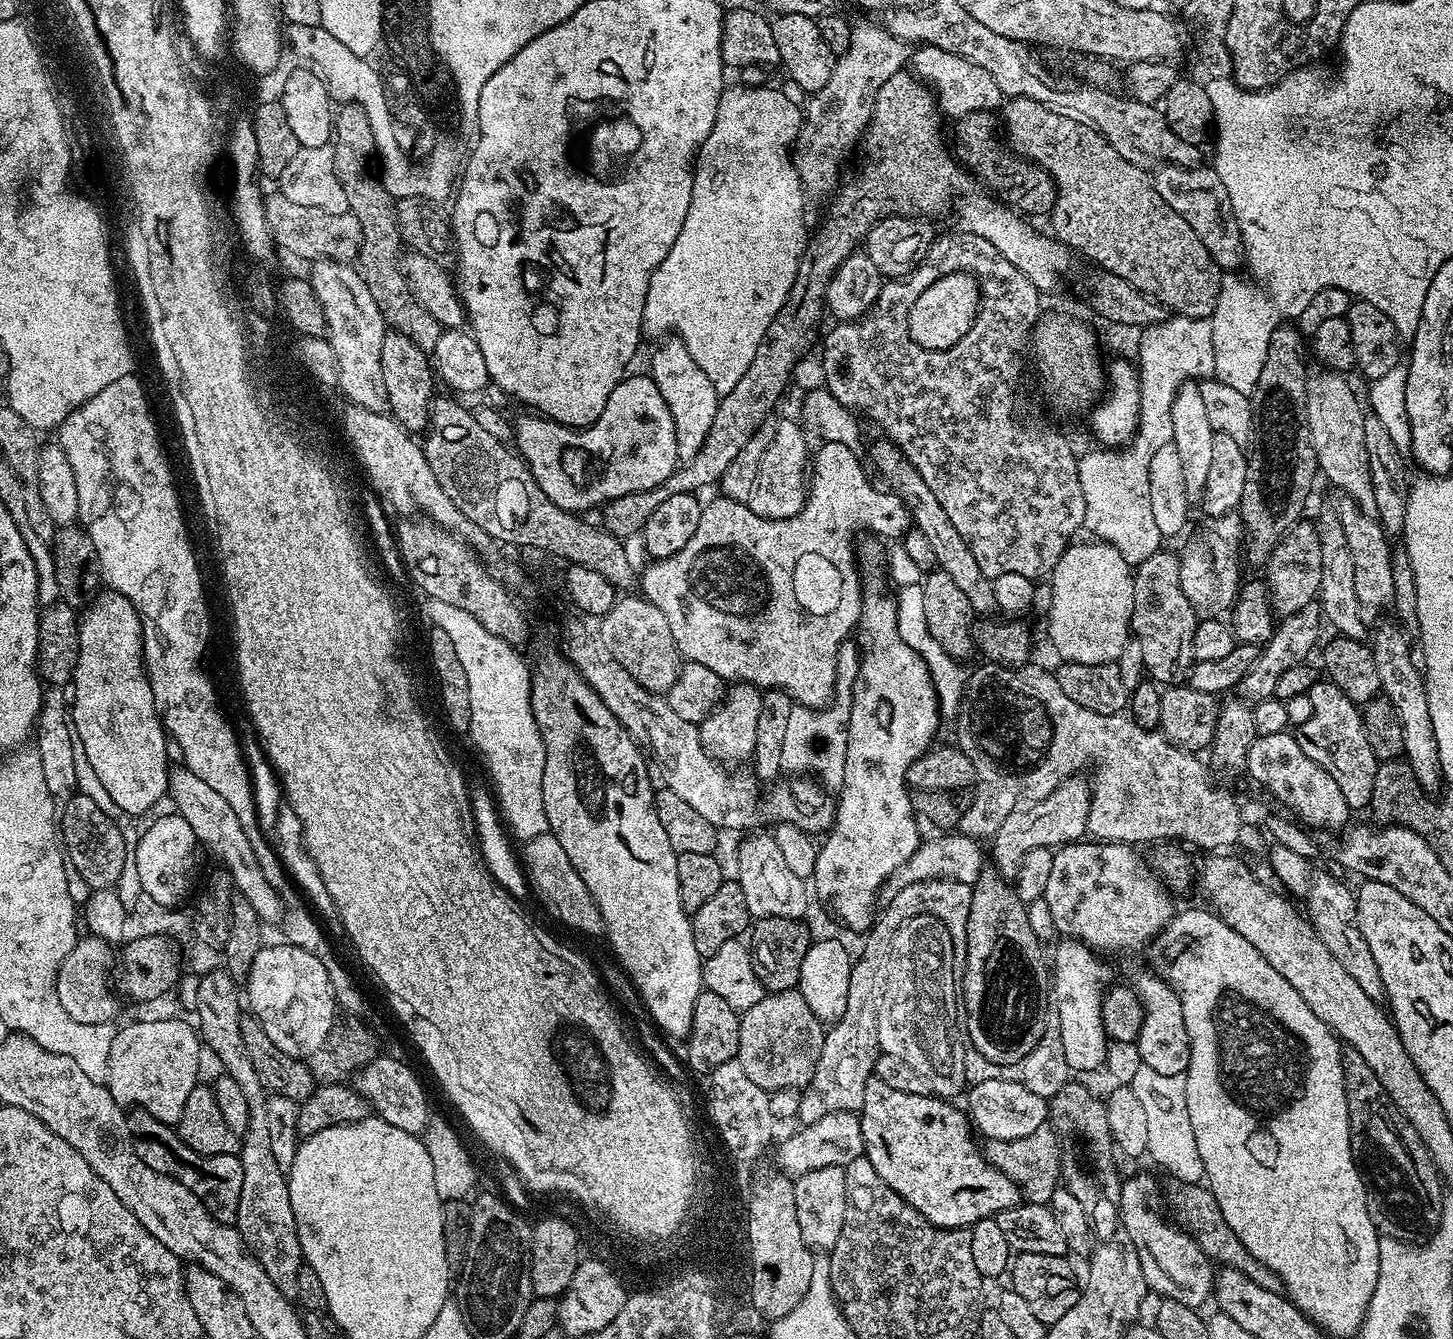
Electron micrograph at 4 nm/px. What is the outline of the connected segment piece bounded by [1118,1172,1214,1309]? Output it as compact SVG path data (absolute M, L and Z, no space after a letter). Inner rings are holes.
M1144 1172L1130 1177L1129 1180L1127 1177L1118 1189L1120 1225L1126 1230L1130 1242L1134 1242L1134 1250L1138 1254L1138 1262L1142 1262L1142 1274L1149 1289L1155 1295L1157 1292L1160 1298L1173 1299L1199 1309L1200 1304L1206 1303L1207 1300L1209 1303L1213 1295L1214 1265L1192 1236L1155 1208L1155 1192L1154 1177L1147 1176Z

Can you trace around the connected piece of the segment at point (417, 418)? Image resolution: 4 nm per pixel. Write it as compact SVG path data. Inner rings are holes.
M385 331L382 342L382 382L386 386L388 412L409 434L423 433L428 427L429 409L434 399L432 380L434 367L429 353L419 349L405 334Z

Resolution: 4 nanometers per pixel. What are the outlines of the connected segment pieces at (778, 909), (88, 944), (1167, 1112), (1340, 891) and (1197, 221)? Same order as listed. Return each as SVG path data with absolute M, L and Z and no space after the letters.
M758 834L746 839L739 846L736 881L742 886L747 910L753 919L762 917L803 919L806 916L808 896L810 900L807 883L803 877L794 874L787 865L773 835Z
M93 934L86 936L85 940L84 937L77 939L74 950L70 950L66 962L62 962L62 966L58 970L56 997L62 1010L66 1010L66 1014L70 1014L70 1018L74 1018L74 1022L112 1024L115 1016L120 1012L120 1004L116 1001L117 993L110 983L110 976L108 980L108 971L111 968L113 971L114 968L114 952L112 956L114 948L111 943Z
M1140 1067L1130 1087L1142 1102L1146 1114L1147 1155L1160 1168L1172 1175L1173 1181L1182 1184L1199 1184L1205 1179L1202 1158L1198 1154L1198 1142L1194 1142L1194 1130L1190 1130L1190 1114L1186 1110L1186 1086L1184 1076L1158 1074L1158 1070Z
M1317 871L1309 882L1306 895L1306 915L1312 924L1312 929L1322 938L1326 950L1334 954L1334 959L1350 973L1350 978L1362 986L1364 993L1371 1000L1380 1002L1385 999L1382 986L1382 974L1378 974L1378 962L1374 962L1374 954L1370 954L1370 946L1366 946L1366 938L1362 938L1358 926L1356 913L1356 894L1350 887L1347 888L1340 880L1335 880L1328 872Z
M1165 164L1157 167L1154 172L1156 189L1173 210L1178 210L1186 222L1202 238L1202 246L1210 250L1210 258L1222 270L1236 270L1245 263L1244 239L1240 233L1238 222L1230 206L1230 194L1226 194L1226 186L1222 186L1222 178L1218 178L1215 167L1197 166L1180 168L1177 164Z

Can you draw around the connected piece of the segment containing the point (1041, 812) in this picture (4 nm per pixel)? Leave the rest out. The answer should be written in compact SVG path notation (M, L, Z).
M1080 774L1069 776L1046 799L1040 800L1037 804L1015 808L1013 812L1003 813L1002 826L998 826L995 836L990 840L992 844L990 860L1005 880L1015 881L1018 866L1030 850L1039 848L1055 850L1066 844L1077 843L1087 833L1092 790L1089 781L1083 780L1082 777Z

